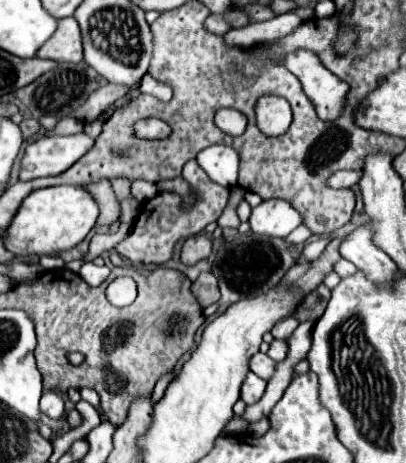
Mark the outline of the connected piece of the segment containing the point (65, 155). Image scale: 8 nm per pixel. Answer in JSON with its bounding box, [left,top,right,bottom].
[18,132,94,180]

